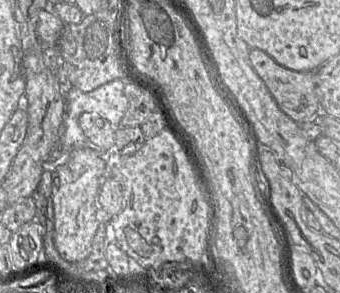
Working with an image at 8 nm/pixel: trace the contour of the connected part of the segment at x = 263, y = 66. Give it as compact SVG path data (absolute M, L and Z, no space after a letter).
M250 49L250 63L267 86L278 107L292 120L303 123L320 113L320 102L316 94L316 73L298 72L278 64L267 53L259 49Z

